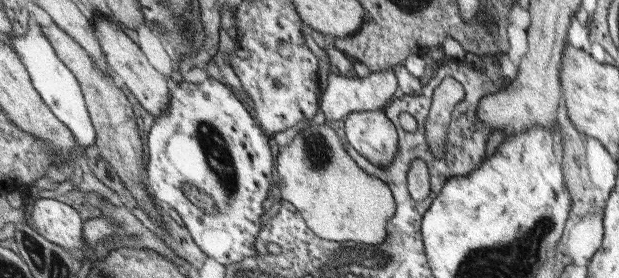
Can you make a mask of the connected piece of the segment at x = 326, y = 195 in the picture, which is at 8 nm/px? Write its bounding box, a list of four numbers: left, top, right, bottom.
[276,121,395,245]

